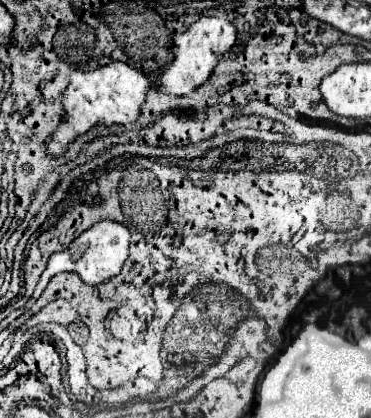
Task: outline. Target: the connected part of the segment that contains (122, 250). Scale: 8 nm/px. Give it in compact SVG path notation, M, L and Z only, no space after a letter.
M104 219L104 221L98 221L94 223L90 229L82 231L64 251L58 251L54 255L50 255L48 259L48 267L46 271L42 273L38 285L36 285L36 291L32 295L32 303L40 297L40 293L46 289L48 281L56 275L56 273L62 273L62 271L76 271L86 283L90 285L96 285L96 283L102 283L114 275L120 273L126 257L128 257L128 243L130 243L130 231L128 227L124 227L122 223L118 221L112 221L112 219Z

